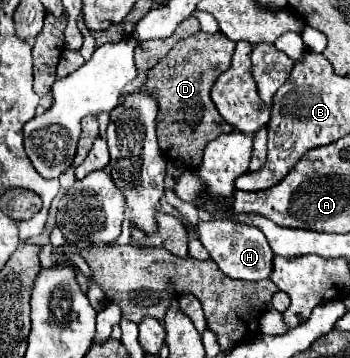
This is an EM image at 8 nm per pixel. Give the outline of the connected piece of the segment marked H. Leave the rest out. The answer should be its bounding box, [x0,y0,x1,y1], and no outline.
[198,218,274,280]

